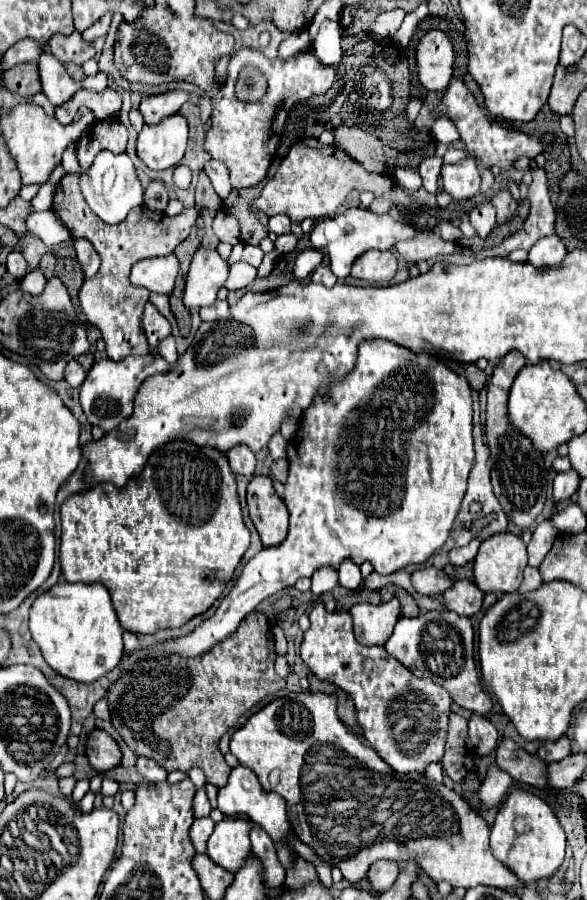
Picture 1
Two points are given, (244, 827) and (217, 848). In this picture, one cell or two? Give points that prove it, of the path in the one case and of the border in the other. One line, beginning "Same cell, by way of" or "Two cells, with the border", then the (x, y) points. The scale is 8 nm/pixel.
Same cell, by way of (222, 837)

